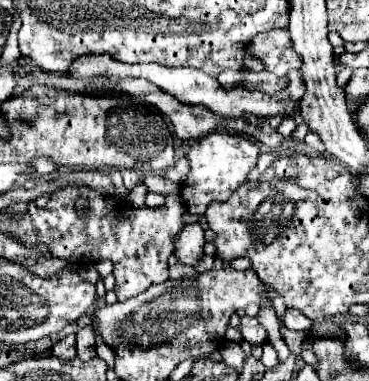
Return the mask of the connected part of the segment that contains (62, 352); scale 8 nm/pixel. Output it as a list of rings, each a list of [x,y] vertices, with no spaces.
[[[67,335],[67,337],[63,337],[61,341],[57,341],[51,351],[53,351],[55,357],[59,357],[59,359],[63,359],[63,361],[75,359],[75,357],[77,357],[77,351],[75,351],[75,335]]]

